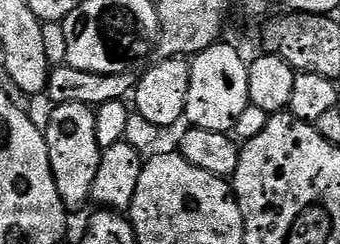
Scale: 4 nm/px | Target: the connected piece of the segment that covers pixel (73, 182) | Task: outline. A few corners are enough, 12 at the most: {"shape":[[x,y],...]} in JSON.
{"shape":[[58,103],[43,123],[66,212],[90,202],[97,112]]}

